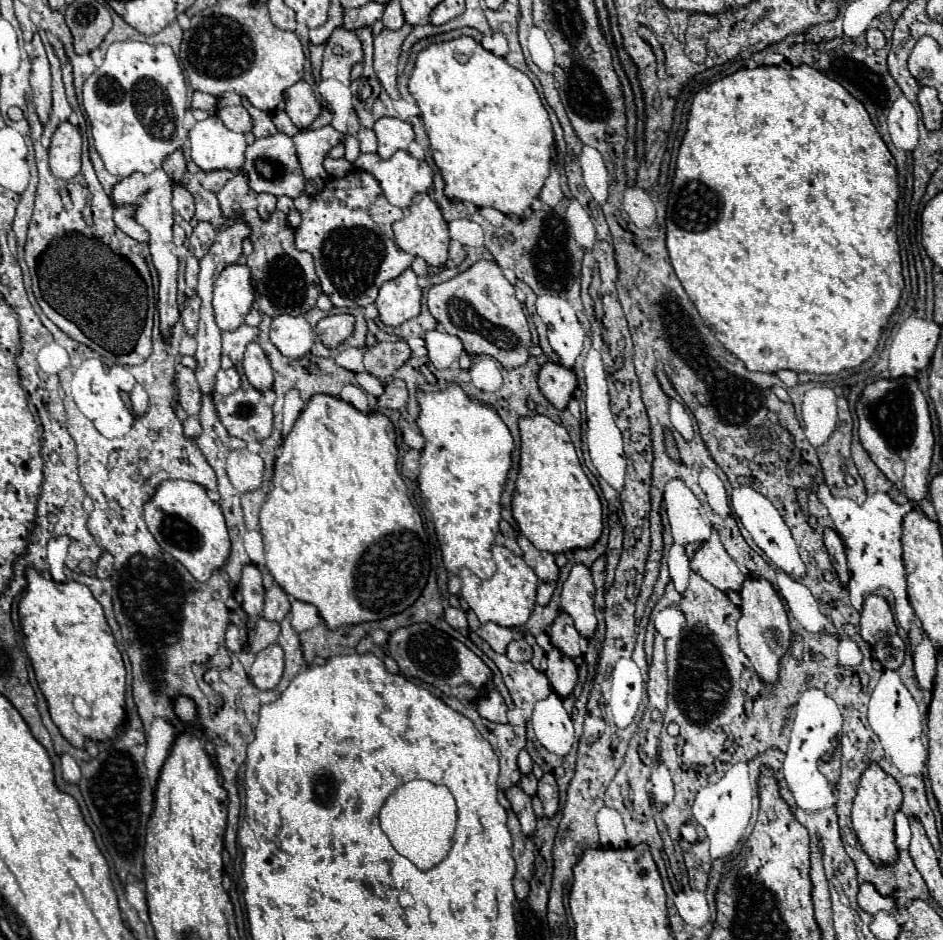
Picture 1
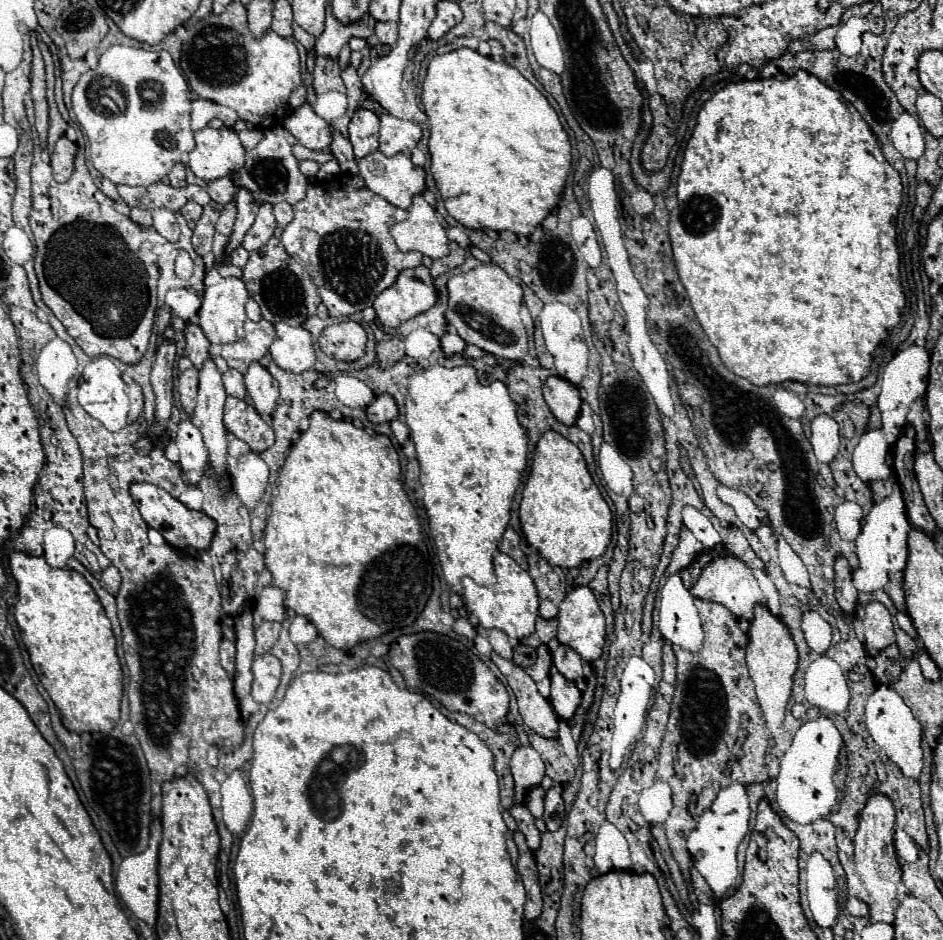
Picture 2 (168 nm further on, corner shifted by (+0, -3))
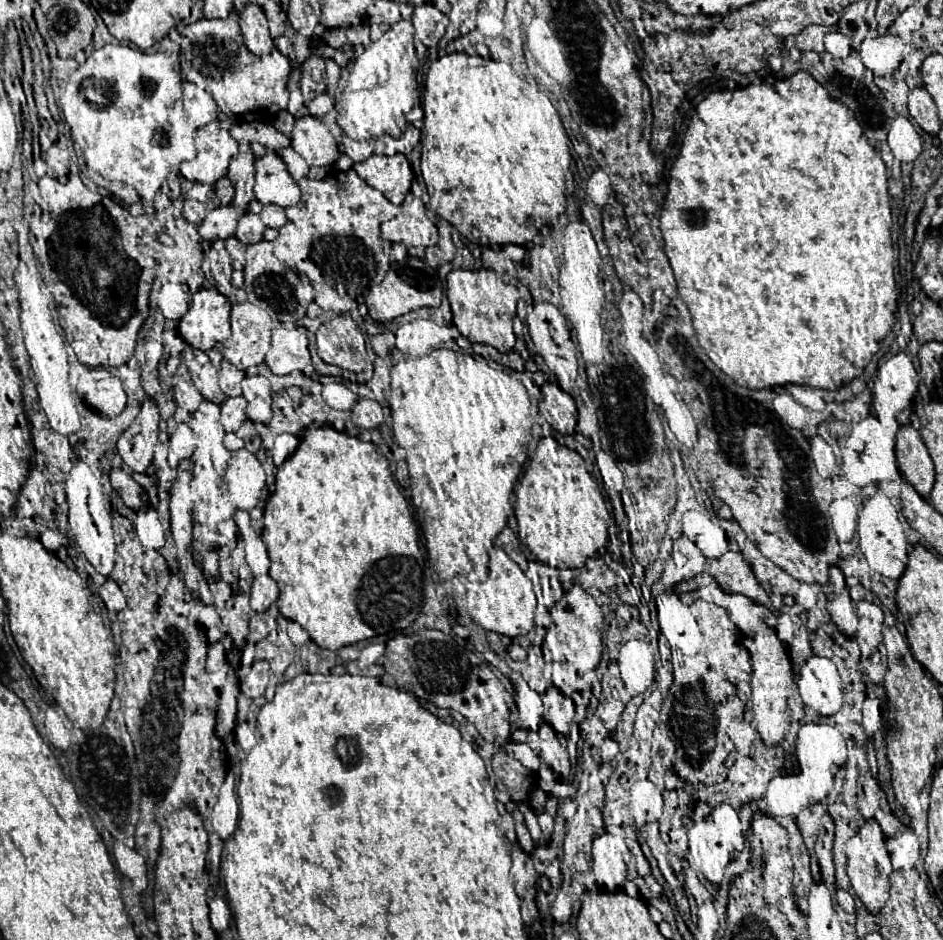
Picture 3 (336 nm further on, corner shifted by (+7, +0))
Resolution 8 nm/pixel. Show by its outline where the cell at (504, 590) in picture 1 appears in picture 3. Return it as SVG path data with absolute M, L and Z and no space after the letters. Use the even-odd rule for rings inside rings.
M494 541L490 551L491 569L489 569L489 576L487 573L489 581L485 579L481 583L471 583L463 575L455 575L453 579L442 581L450 602L455 602L451 603L450 606L452 605L457 610L459 617L462 617L463 610L477 625L481 625L485 631L491 631L495 635L505 635L509 639L527 635L533 631L533 611L537 605L531 581L507 557L507 553L501 547L494 549Z

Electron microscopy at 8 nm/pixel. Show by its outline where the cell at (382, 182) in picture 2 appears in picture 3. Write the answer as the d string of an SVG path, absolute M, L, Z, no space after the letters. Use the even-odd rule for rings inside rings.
M371 155L353 167L371 187L379 189L393 205L399 205L411 187L411 167L405 155Z

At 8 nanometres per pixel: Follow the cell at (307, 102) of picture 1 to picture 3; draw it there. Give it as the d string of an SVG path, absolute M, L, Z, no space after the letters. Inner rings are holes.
M301 117L291 127L289 147L303 157L307 165L329 167L337 161L339 149L323 121L315 117Z

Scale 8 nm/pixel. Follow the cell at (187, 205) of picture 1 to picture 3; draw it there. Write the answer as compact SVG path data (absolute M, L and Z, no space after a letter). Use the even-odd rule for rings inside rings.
M187 199L185 205L183 205L183 217L185 217L189 223L193 223L193 225L201 225L201 221L205 219L205 213L207 213L207 205L205 205L205 203Z

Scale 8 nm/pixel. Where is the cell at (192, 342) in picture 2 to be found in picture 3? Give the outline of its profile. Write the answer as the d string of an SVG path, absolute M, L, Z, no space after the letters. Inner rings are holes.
M185 347L179 355L179 363L183 363L191 375L191 381L199 389L201 397L211 403L221 403L221 391L217 385L219 371L211 365L209 357L203 351Z

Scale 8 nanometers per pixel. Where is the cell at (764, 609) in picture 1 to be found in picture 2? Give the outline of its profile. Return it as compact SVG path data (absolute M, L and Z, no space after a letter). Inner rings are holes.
M756 604L754 618L750 622L750 632L748 632L746 664L748 664L750 678L754 680L756 696L770 730L778 730L782 726L784 710L788 706L788 698L792 692L792 676L796 672L796 662L798 662L798 652L788 626L778 616L774 616L766 606Z

